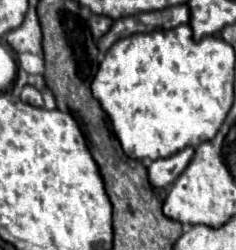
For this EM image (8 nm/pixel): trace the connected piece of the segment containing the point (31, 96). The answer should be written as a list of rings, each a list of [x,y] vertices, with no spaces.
[[[24,86],[22,88],[22,96],[20,96],[26,104],[30,106],[44,106],[44,100],[42,100],[42,94],[34,88],[34,86]]]

